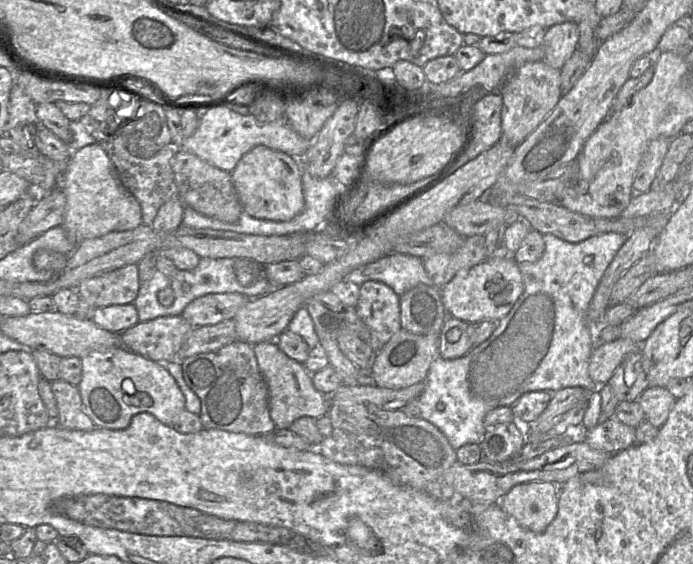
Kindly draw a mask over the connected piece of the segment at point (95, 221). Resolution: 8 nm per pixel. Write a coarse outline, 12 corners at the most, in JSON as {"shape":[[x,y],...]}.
{"shape":[[98,143],[62,175],[75,247],[142,224],[138,201]]}

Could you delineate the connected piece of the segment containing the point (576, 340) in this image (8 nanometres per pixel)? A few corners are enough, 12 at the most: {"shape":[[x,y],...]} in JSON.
{"shape":[[544,234],[492,335],[431,363],[457,451],[525,393],[594,391],[587,311],[626,235]]}

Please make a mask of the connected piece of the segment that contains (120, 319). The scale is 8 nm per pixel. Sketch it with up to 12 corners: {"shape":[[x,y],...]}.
{"shape":[[133,303],[96,308],[92,321],[120,334],[139,323]]}

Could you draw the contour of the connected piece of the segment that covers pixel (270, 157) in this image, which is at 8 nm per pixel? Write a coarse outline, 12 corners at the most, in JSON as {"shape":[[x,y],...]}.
{"shape":[[263,145],[231,172],[243,211],[289,221],[304,209],[298,158]]}

